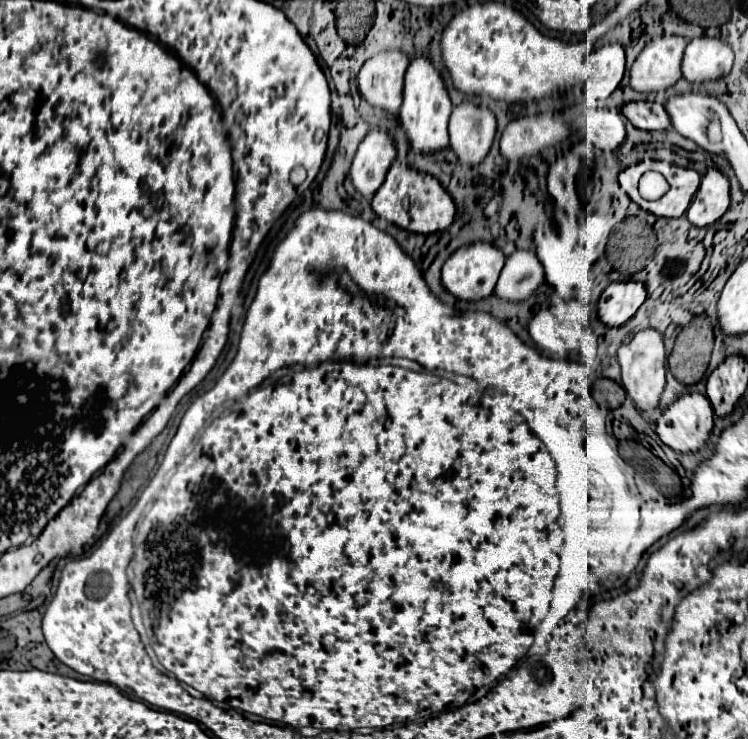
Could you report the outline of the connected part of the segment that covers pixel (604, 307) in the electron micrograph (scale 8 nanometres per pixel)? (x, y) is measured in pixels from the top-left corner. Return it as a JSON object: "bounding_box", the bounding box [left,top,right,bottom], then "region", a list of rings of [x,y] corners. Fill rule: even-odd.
{"bounding_box":[598,283,646,327],"region":[[[612,283],[600,297],[598,315],[606,327],[620,327],[634,313],[646,299],[646,289],[642,283]]]}

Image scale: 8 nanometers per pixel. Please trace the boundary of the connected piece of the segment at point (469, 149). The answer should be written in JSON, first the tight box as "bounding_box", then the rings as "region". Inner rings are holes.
{"bounding_box":[448,101,496,165],"region":[[[462,101],[454,107],[448,123],[450,149],[456,153],[458,163],[478,165],[484,161],[496,133],[496,117],[486,107],[476,107]]]}

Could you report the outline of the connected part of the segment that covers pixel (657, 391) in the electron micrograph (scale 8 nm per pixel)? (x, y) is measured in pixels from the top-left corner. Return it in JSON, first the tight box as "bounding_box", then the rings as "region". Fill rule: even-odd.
{"bounding_box":[618,329,666,413],"region":[[[644,329],[632,337],[632,341],[618,349],[618,363],[622,367],[622,385],[632,397],[640,413],[650,413],[658,407],[660,395],[666,385],[666,353],[662,335],[654,329]]]}

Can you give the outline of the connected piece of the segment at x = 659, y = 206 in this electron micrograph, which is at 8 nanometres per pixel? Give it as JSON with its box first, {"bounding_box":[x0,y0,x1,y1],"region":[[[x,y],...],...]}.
{"bounding_box":[620,161,700,219],"region":[[[646,161],[646,163],[636,163],[628,169],[624,169],[626,173],[638,173],[638,179],[642,177],[642,173],[646,171],[652,171],[652,169],[664,169],[664,177],[666,181],[670,181],[670,189],[664,197],[660,197],[658,201],[644,201],[638,193],[638,181],[632,185],[620,185],[628,197],[638,203],[644,211],[650,211],[658,217],[668,217],[668,219],[676,219],[676,217],[682,217],[686,213],[686,209],[690,207],[692,199],[694,199],[694,193],[700,185],[700,175],[696,171],[686,171],[682,167],[670,167],[670,163],[658,163],[658,161]]]}

